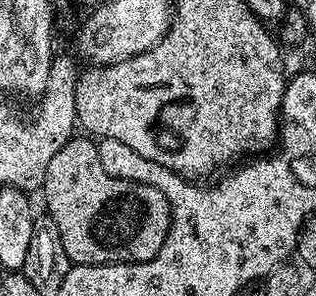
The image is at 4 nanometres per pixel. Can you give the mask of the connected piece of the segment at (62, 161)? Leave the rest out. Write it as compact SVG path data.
M71 138L63 148L56 150L56 155L52 158L52 162L48 162L48 170L41 187L41 191L43 193L46 192L45 211L52 218L52 222L56 222L56 230L60 230L60 242L64 242L64 254L68 254L71 265L135 264L136 262L148 262L156 256L160 250L160 246L164 246L164 238L170 229L170 207L168 206L168 200L164 198L164 194L160 194L160 190L156 190L156 186L148 186L147 184L132 182L124 178L112 178L112 174L108 174L108 170L104 170L104 165L100 163L97 143L90 138L82 138L86 140L78 139Z

